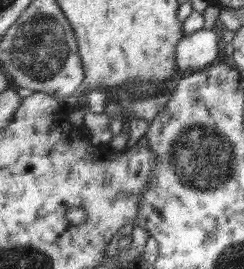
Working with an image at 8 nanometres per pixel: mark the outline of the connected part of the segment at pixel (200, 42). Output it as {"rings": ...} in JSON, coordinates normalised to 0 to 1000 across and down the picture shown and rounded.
{"rings":[[[844,104],[750,130],[717,175],[734,271],[787,271],[873,238],[898,201],[893,138],[873,108]]]}

